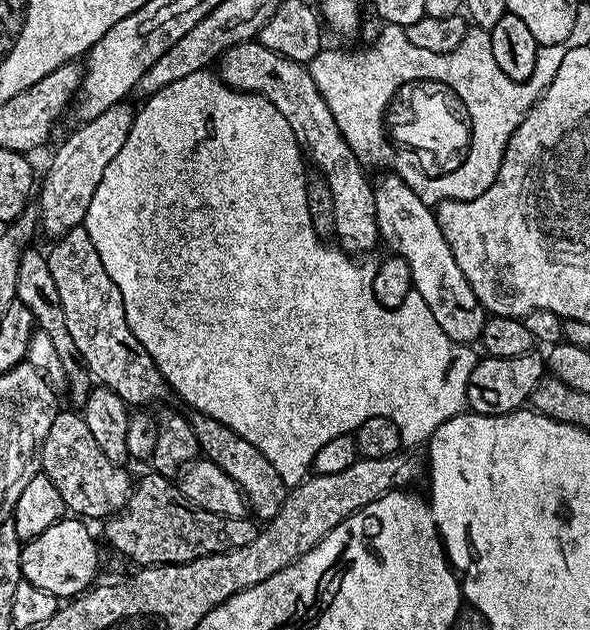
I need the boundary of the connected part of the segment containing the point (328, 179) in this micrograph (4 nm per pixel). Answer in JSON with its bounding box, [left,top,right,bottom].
[219,39,381,254]

